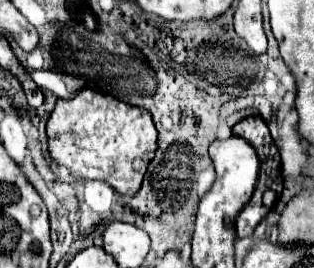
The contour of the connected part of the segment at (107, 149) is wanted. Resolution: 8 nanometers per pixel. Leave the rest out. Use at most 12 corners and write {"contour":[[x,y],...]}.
{"contour":[[81,89],[47,121],[51,159],[75,179],[139,191],[157,129]]}

